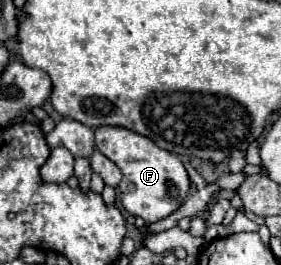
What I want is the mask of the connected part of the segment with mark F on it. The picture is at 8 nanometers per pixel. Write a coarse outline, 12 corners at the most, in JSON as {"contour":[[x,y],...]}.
{"contour":[[125,127],[95,129],[121,207],[147,225],[185,201],[177,155]]}

